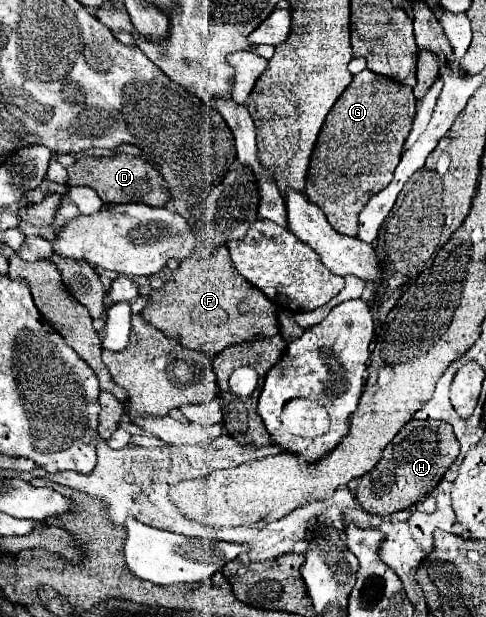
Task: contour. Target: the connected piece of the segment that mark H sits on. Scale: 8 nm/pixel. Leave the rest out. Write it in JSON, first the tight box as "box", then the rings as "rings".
{"box":[356,419,460,515],"rings":[[[412,419],[382,451],[378,465],[364,477],[358,477],[356,499],[366,513],[392,515],[422,501],[430,489],[434,489],[444,477],[446,469],[456,461],[460,445],[454,437],[452,425],[444,421],[418,421]]]}

